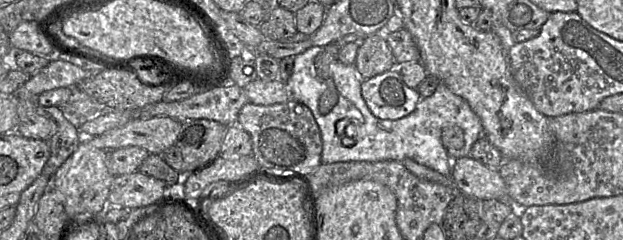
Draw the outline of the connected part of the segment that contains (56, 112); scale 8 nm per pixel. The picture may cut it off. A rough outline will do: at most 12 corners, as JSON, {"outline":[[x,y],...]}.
{"outline":[[61,107],[37,112],[52,120],[57,131],[48,140],[50,157],[41,175],[53,176],[82,141],[78,127]]}

